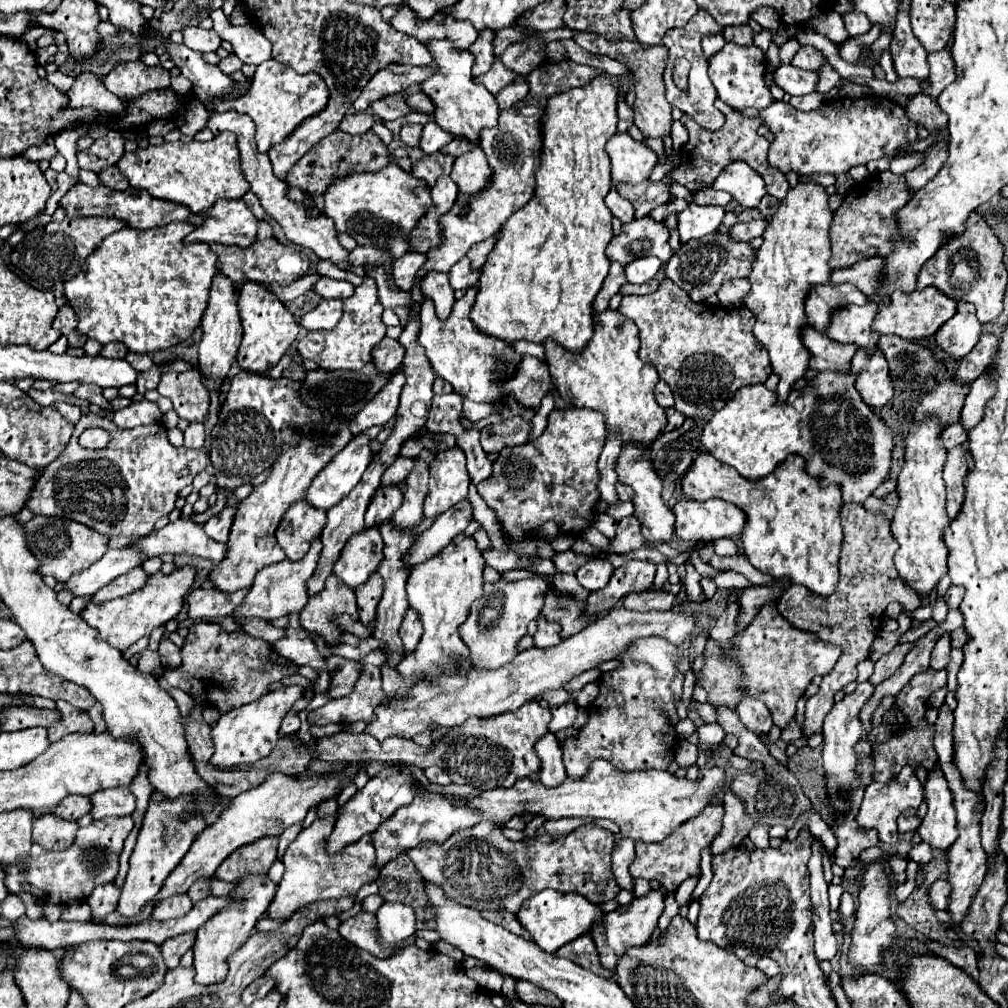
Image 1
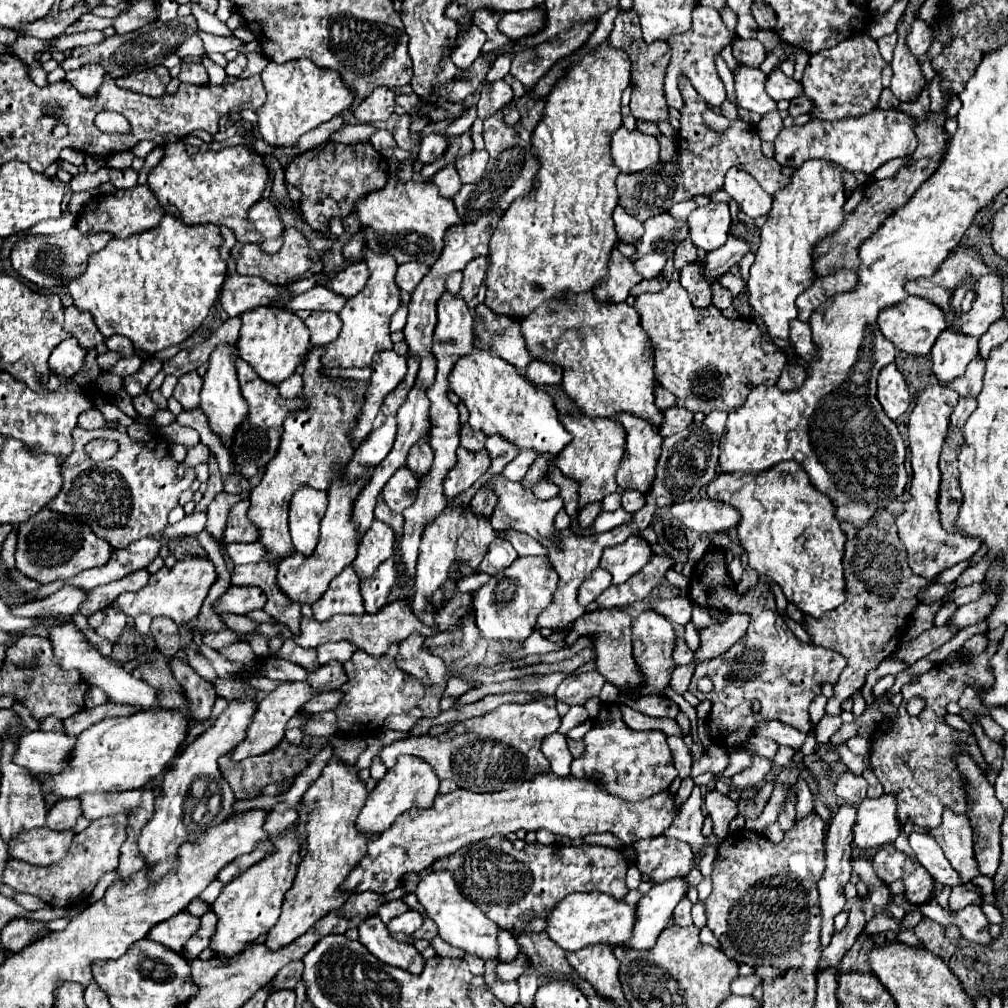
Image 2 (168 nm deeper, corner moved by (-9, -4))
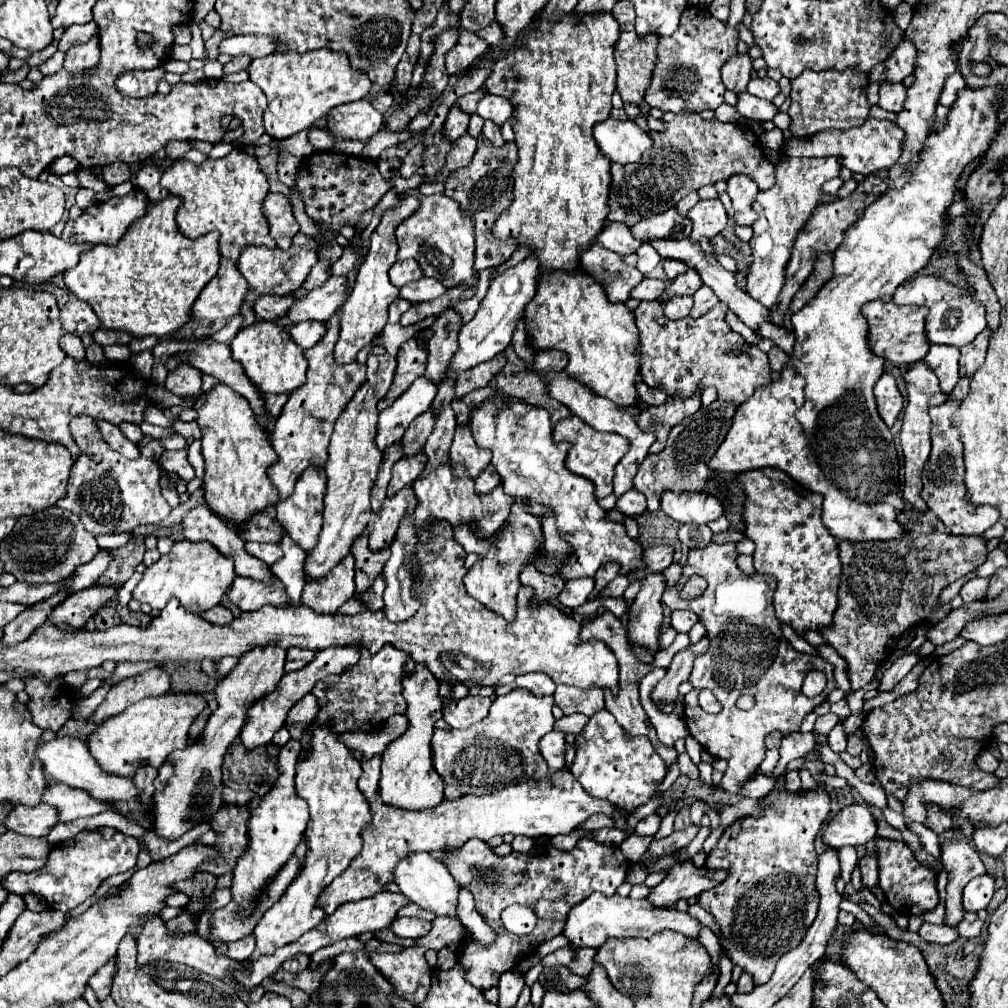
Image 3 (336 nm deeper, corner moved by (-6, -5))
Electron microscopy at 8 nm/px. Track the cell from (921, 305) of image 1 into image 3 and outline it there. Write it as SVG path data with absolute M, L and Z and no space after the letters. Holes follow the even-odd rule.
M873 300L863 306L863 314L869 320L869 338L873 352L893 364L915 364L925 358L929 350L929 338L925 336L927 310L919 306L897 306L895 302Z

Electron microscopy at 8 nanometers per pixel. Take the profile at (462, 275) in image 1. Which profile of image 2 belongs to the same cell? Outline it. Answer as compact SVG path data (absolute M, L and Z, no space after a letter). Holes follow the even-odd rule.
M460 271L450 273L450 275L446 277L446 291L452 293L452 295L456 295L456 293L460 291L460 287L462 287L462 273L460 273Z

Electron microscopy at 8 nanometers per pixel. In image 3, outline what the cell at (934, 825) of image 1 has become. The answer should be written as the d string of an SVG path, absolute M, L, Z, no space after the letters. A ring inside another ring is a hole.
M951 840L941 844L941 862L947 872L947 898L945 898L945 924L955 926L963 920L961 894L969 880L985 874L985 866L977 850L965 840Z

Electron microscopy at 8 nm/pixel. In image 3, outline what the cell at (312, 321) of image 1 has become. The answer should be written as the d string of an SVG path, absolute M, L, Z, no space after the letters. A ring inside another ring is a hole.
M303 320L299 324L295 324L289 334L291 338L301 346L301 348L311 348L315 346L323 336L325 336L327 328L325 328L325 322L319 322L319 320Z

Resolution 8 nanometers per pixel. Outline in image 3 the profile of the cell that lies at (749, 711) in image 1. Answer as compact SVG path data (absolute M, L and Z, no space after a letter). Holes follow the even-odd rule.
M793 732L793 734L787 734L783 736L783 742L781 742L781 758L773 770L773 776L779 776L783 772L783 768L795 760L795 758L801 758L805 756L807 752L811 752L815 748L815 736L811 732Z

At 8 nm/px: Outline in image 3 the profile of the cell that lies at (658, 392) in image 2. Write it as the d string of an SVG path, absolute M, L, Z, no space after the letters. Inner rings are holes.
M639 382L637 384L637 392L639 392L639 398L647 404L647 406L659 406L667 400L667 394L663 390L657 390L657 388L651 388L647 386L645 382Z

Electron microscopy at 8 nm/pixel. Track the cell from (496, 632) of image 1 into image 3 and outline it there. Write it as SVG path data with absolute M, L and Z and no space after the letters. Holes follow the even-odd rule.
M515 500L513 510L507 522L503 524L503 528L499 530L499 534L501 538L491 546L491 550L483 556L483 560L479 560L467 572L465 588L471 598L479 600L487 610L499 614L507 624L511 624L517 616L517 594L521 588L521 582L519 582L521 568L535 560L539 552L539 543L543 550L544 537L539 518L529 514L521 500Z

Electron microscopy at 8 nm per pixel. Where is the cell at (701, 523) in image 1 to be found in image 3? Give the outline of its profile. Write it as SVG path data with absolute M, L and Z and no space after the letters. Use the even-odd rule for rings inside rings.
M667 490L661 496L661 510L679 524L709 524L723 516L721 500L705 492L673 494Z

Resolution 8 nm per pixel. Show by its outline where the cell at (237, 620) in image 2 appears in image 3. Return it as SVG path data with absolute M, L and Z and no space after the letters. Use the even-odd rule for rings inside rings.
M217 604L217 606L213 606L211 610L207 610L205 614L201 614L201 618L205 618L207 622L213 622L213 624L221 624L221 626L233 622L233 614L231 614L231 610L223 608L221 604Z

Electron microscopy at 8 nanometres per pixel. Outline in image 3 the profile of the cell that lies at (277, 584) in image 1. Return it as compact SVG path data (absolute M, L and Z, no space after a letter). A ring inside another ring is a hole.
M371 354L367 358L367 380L365 384L355 392L353 400L343 410L341 418L335 422L335 432L329 442L329 458L325 464L327 474L327 490L325 490L325 510L323 510L323 530L319 534L319 542L313 550L307 552L303 562L303 572L311 580L319 580L327 576L349 552L353 542L363 534L369 522L371 506L369 506L369 494L373 488L373 482L377 478L379 464L383 460L383 454L375 448L375 426L377 426L377 404L387 394L393 374L395 374L395 358L389 354L375 356Z

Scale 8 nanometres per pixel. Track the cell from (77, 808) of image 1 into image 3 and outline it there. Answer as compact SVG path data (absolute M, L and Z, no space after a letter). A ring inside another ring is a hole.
M41 802L41 806L25 808L15 806L7 820L7 830L25 834L25 836L47 836L51 828L59 824L59 810L51 804Z

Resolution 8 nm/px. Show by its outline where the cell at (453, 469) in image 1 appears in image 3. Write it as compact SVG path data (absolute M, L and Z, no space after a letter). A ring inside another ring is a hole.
M457 426L457 438L453 438L451 446L451 466L465 466L467 474L471 478L477 478L489 464L491 464L491 454L485 448L479 448L473 442L471 430L465 426Z

